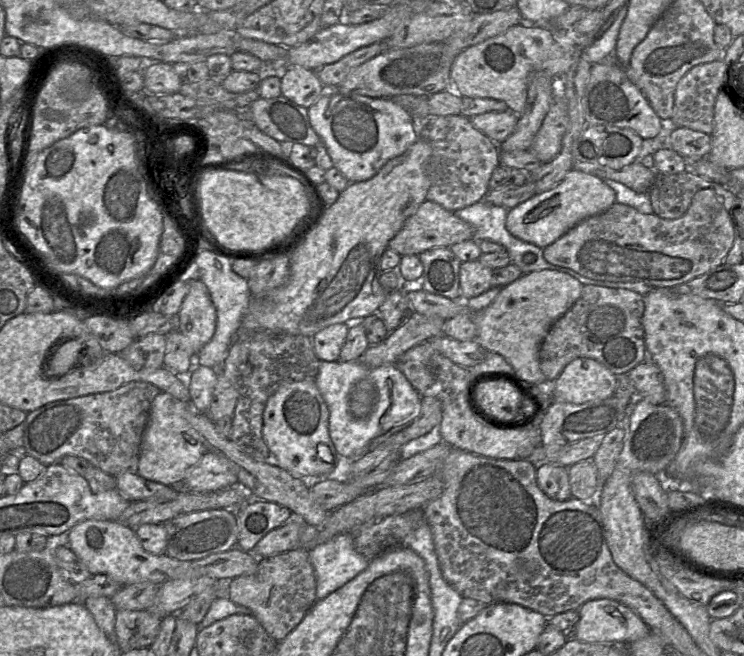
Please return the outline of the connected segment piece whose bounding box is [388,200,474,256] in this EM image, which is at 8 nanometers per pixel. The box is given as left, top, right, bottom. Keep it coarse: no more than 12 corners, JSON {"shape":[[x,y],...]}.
{"shape":[[426,200],[389,241],[400,256],[472,240],[474,228]]}

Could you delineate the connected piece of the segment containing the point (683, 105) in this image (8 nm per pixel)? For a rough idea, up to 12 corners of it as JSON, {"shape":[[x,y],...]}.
{"shape":[[721,59],[678,82],[670,122],[711,135],[726,81]]}

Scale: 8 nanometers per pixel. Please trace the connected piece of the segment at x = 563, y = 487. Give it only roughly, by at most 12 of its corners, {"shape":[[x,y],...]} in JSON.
{"shape":[[567,467],[536,468],[537,483],[558,501],[572,497]]}

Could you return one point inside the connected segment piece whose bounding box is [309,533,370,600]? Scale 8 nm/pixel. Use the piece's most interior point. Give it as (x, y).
(336, 562)

